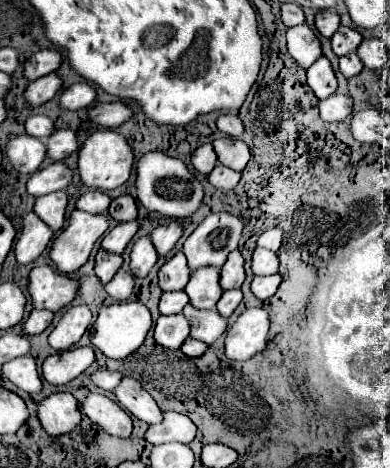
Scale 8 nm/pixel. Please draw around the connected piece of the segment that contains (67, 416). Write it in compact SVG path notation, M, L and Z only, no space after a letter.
M54 393L38 403L38 419L52 437L68 433L80 425L80 403L72 393Z

